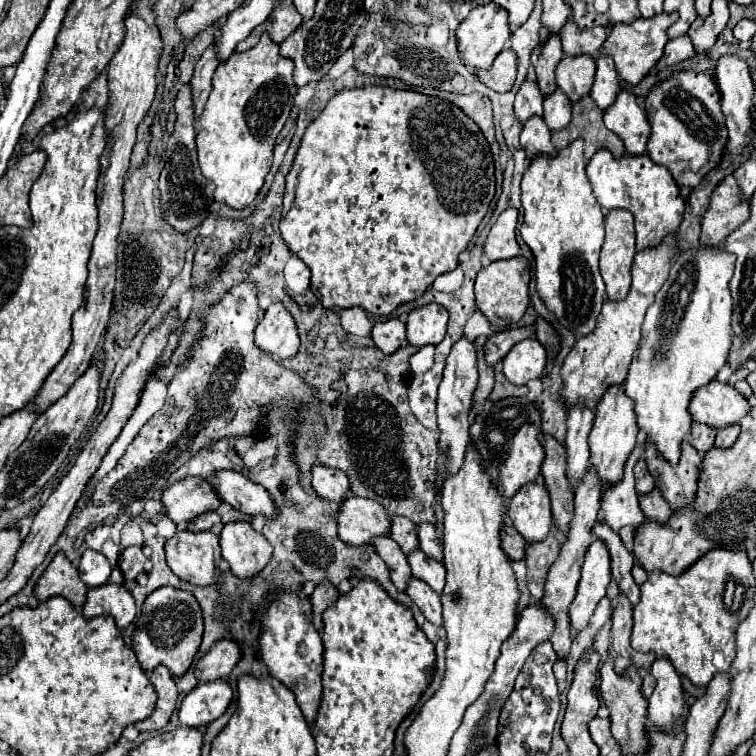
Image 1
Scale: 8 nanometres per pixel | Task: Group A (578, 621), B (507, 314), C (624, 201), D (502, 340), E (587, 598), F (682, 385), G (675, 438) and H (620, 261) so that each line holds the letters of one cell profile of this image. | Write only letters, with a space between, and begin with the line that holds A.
A E
B
C
D
F G
H

